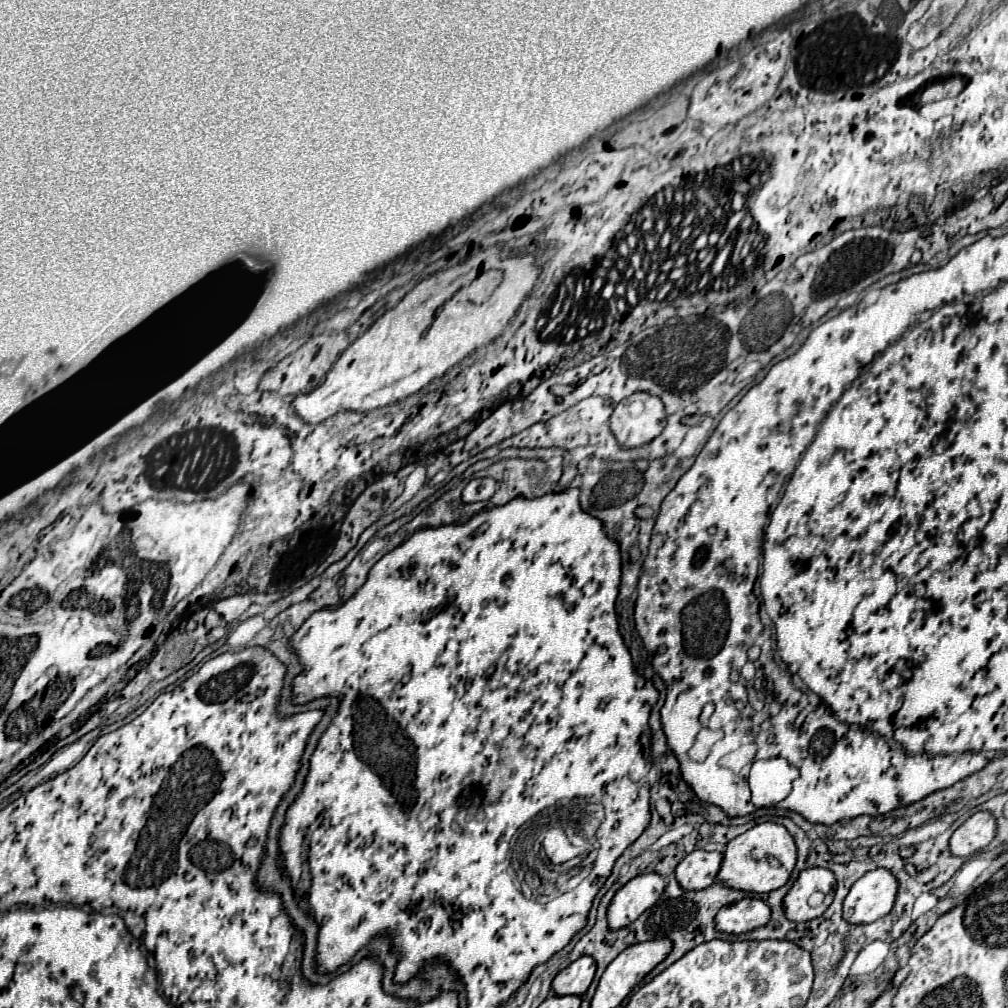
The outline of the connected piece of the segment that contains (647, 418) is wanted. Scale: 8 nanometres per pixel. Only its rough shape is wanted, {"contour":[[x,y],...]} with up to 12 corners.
{"contour":[[637,392],[615,406],[611,432],[639,448],[663,432],[665,406]]}

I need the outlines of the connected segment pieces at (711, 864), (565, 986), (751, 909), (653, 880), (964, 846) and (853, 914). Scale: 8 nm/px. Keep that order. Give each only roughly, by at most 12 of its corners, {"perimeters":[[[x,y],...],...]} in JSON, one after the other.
{"perimeters":[[[695,850],[675,868],[683,890],[709,888],[723,854]],[[581,956],[553,978],[557,996],[581,996],[595,976],[595,960]],[[743,898],[715,916],[719,932],[743,934],[765,926],[771,910]],[[641,874],[617,890],[609,930],[621,930],[665,890],[659,874]],[[975,812],[949,840],[953,856],[985,848],[997,830],[989,812]],[[877,868],[861,876],[843,900],[849,924],[885,918],[897,880]]]}

